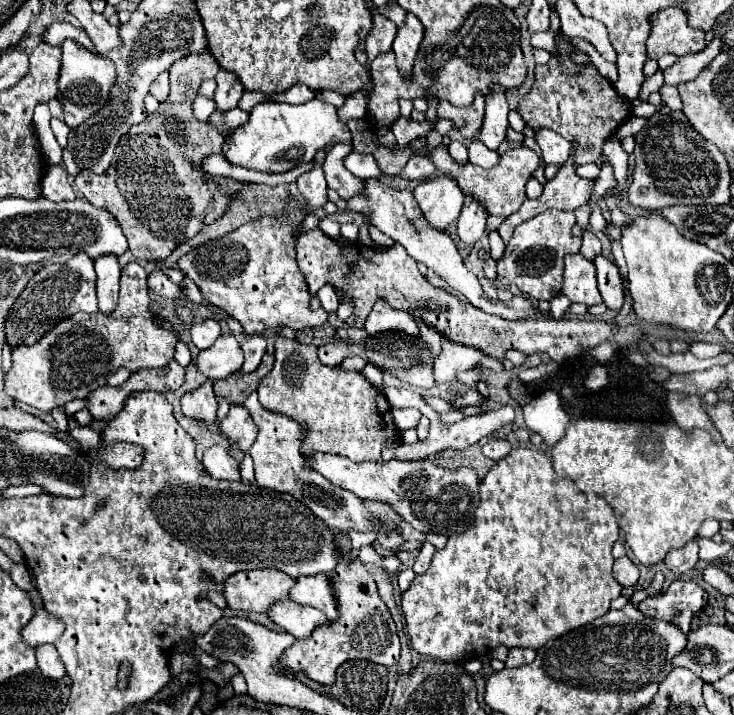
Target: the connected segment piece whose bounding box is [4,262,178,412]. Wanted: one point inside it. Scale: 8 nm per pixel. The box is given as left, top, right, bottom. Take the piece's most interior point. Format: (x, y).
(74, 358)

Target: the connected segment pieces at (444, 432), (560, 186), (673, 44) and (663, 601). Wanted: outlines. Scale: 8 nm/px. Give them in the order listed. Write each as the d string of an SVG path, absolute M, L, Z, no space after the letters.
M430 406L430 422L432 422L432 428L430 428L430 434L426 440L422 442L416 442L416 444L404 444L402 440L396 440L396 444L392 446L384 446L384 452L382 452L382 460L420 460L428 454L434 454L434 452L440 452L440 450L446 450L446 448L452 448L452 450L464 450L472 444L476 444L480 438L492 434L494 430L510 424L514 420L514 408L512 406L502 406L498 410L492 410L492 412L486 412L482 416L470 416L470 418L464 418L456 424L446 424L442 422L440 414Z
M572 142L570 158L558 170L556 178L552 178L544 184L544 192L540 198L526 200L516 214L508 216L500 224L500 228L498 228L500 236L504 238L504 242L508 242L518 224L542 214L544 210L550 210L550 208L576 210L576 208L588 204L588 200L594 192L594 184L596 184L596 180L588 180L588 178L582 178L576 174L576 142Z
M680 6L664 8L650 16L650 36L646 40L648 58L660 58L662 54L682 56L686 52L700 52L706 46L704 32L688 24L688 16Z
M694 580L688 582L672 582L668 590L654 598L646 598L640 602L640 612L644 612L652 620L670 620L684 634L690 632L690 622L706 606L706 592Z

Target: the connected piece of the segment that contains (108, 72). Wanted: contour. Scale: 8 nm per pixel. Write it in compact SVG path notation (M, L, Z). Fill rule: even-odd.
M74 40L62 42L62 68L60 68L60 94L56 96L62 110L64 110L64 122L70 128L80 126L88 116L100 112L104 104L108 104L108 96L116 84L116 66L94 52L88 52L82 44L76 44Z

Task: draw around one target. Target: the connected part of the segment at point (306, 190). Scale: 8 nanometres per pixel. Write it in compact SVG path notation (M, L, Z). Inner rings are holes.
M320 152L320 156L316 156L316 160L314 160L314 168L310 172L298 176L298 180L296 180L298 192L302 194L302 198L312 209L322 207L328 201L328 186L322 169L326 154L328 152Z

